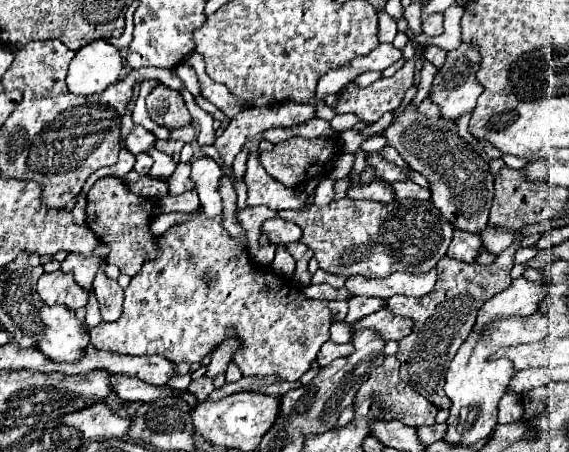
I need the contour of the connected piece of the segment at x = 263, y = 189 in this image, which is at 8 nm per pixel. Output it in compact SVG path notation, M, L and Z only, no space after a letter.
M259 151L249 155L247 161L247 173L245 173L245 183L249 189L249 197L247 197L247 205L255 207L255 205L265 205L269 209L281 211L281 209L291 209L291 211L299 211L307 207L309 195L320 183L322 177L315 177L311 181L307 181L305 187L299 189L287 189L283 183L275 181L259 163Z

